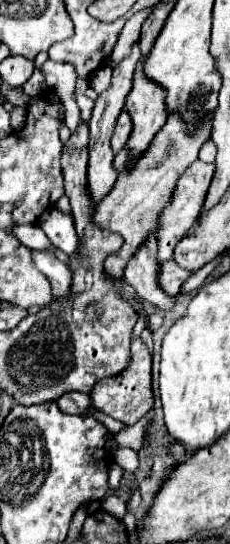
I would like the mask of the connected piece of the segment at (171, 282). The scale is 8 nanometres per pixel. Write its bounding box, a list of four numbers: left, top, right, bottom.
[159,258,193,294]

